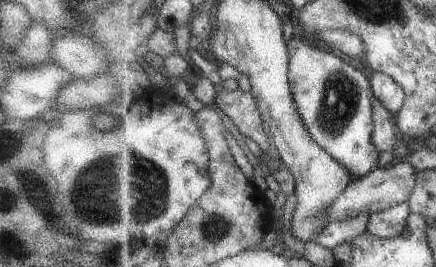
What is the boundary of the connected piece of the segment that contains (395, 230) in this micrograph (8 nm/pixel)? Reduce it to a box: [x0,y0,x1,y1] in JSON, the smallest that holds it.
[367,202,412,238]

